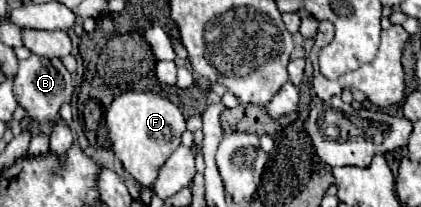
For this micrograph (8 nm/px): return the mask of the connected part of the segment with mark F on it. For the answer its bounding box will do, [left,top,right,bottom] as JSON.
[106,92,186,188]

